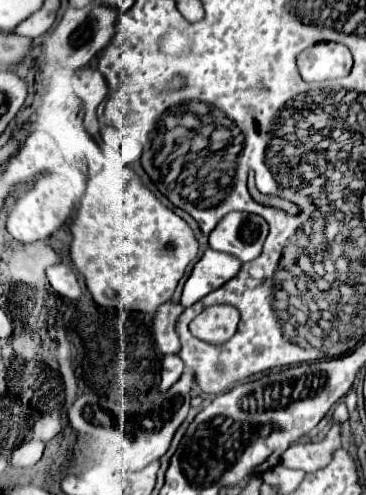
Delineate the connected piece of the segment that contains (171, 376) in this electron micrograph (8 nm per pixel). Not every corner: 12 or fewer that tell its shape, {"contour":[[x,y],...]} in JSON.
{"contour":[[180,355],[162,361],[160,391],[168,391],[184,373]]}

